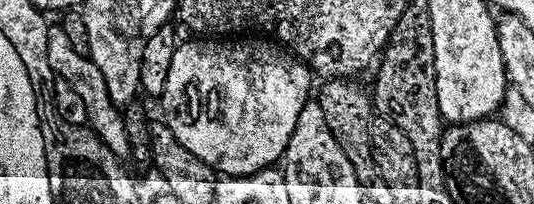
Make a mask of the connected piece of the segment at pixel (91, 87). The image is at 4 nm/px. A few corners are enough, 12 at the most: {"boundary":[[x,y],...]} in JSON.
{"boundary":[[60,25],[48,26],[48,65],[68,81],[102,144],[130,153],[123,112],[100,69]]}

